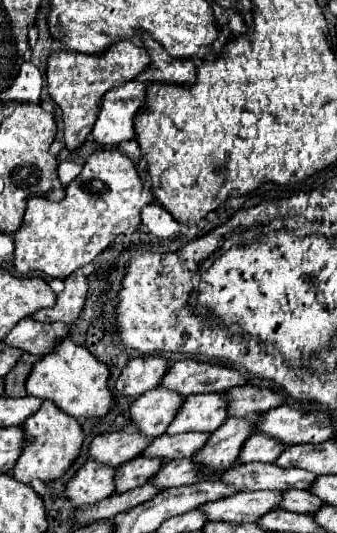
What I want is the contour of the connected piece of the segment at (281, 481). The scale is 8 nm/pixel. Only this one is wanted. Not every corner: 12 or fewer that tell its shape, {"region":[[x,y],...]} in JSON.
{"region":[[239,464],[219,482],[239,492],[307,490],[317,478],[277,464]]}

